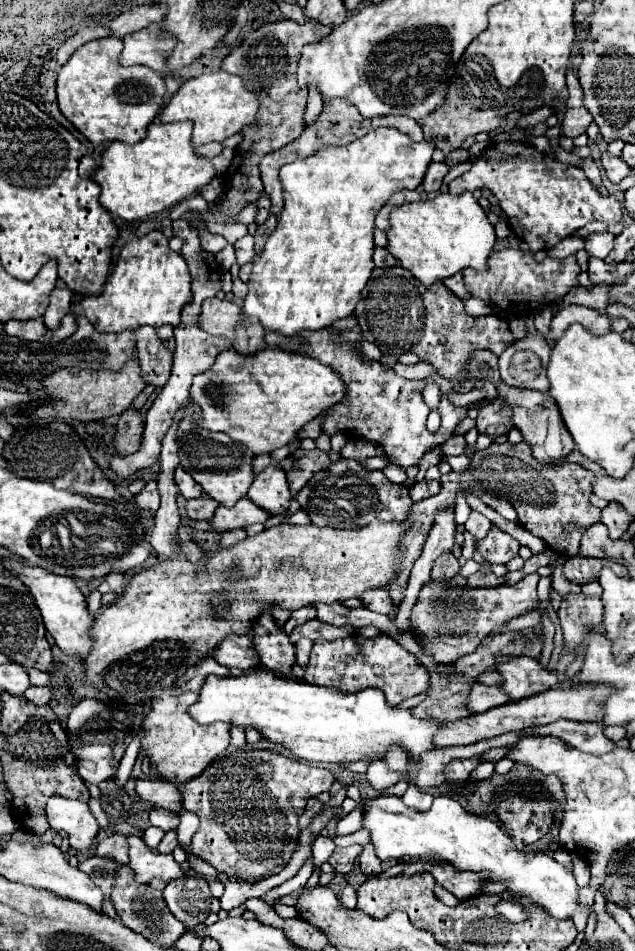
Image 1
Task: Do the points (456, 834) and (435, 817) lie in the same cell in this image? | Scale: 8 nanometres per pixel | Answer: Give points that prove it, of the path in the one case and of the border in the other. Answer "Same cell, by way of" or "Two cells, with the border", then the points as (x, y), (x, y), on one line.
Same cell, by way of (457, 828)

